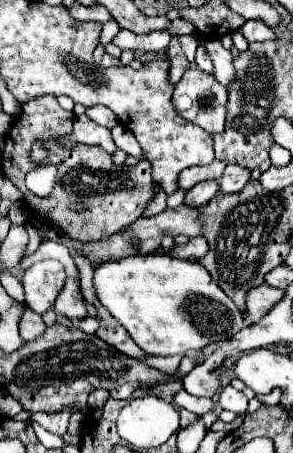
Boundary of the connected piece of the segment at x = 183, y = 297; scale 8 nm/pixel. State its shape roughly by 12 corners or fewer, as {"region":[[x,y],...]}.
{"region":[[104,261],[94,291],[148,355],[244,327],[194,261]]}

